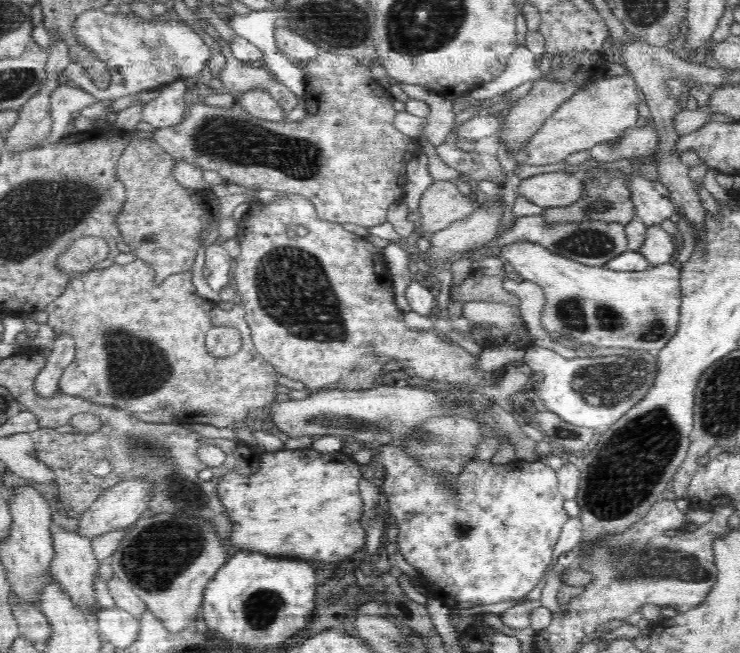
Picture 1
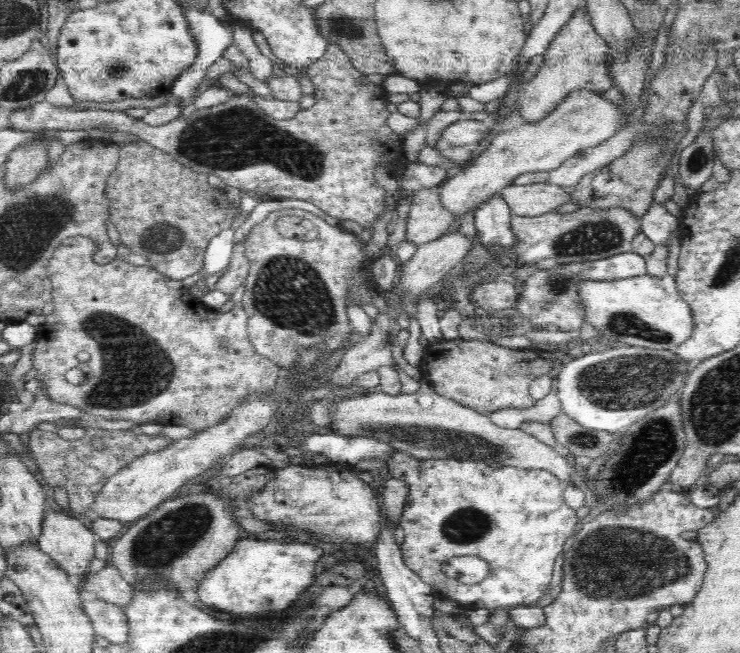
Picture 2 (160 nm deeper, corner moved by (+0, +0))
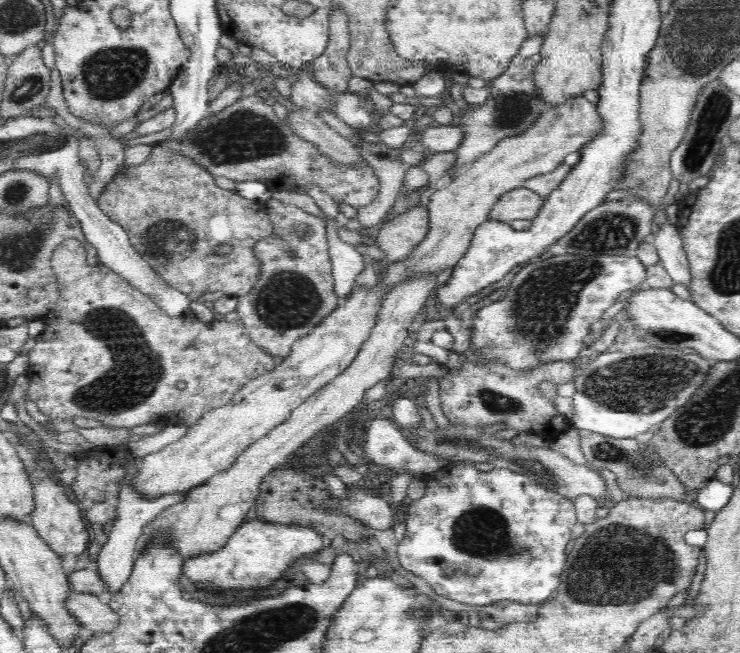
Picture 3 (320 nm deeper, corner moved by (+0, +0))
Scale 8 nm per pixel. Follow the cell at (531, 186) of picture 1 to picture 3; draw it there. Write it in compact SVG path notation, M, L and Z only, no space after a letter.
M524 186L518 187L501 196L490 210L487 220L508 224L514 220L532 220L536 218L544 202L546 199L541 195Z

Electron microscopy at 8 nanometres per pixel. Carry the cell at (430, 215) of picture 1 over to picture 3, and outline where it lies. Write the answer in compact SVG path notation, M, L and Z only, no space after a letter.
M416 206L387 220L375 232L375 244L384 254L383 264L392 264L410 256L416 246L420 246L420 242L428 236L428 230L430 217L427 207Z

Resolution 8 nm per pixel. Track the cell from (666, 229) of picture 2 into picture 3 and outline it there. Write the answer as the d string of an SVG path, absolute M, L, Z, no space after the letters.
M666 222L654 234L649 237L657 252L662 266L668 272L670 279L676 284L682 284L684 288L690 288L692 274L689 263L684 253L682 238L678 233L678 226Z

